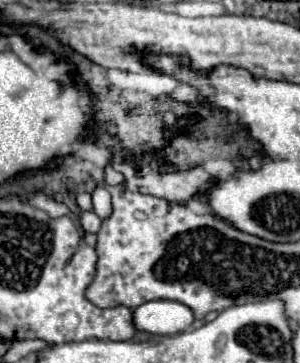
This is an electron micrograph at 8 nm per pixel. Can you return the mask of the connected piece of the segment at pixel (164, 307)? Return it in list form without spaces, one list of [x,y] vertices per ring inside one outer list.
[[[175,300],[145,302],[133,312],[133,318],[135,318],[135,328],[141,332],[147,332],[147,334],[181,334],[181,332],[189,330],[195,320],[193,310],[185,308],[185,304],[177,304]]]

